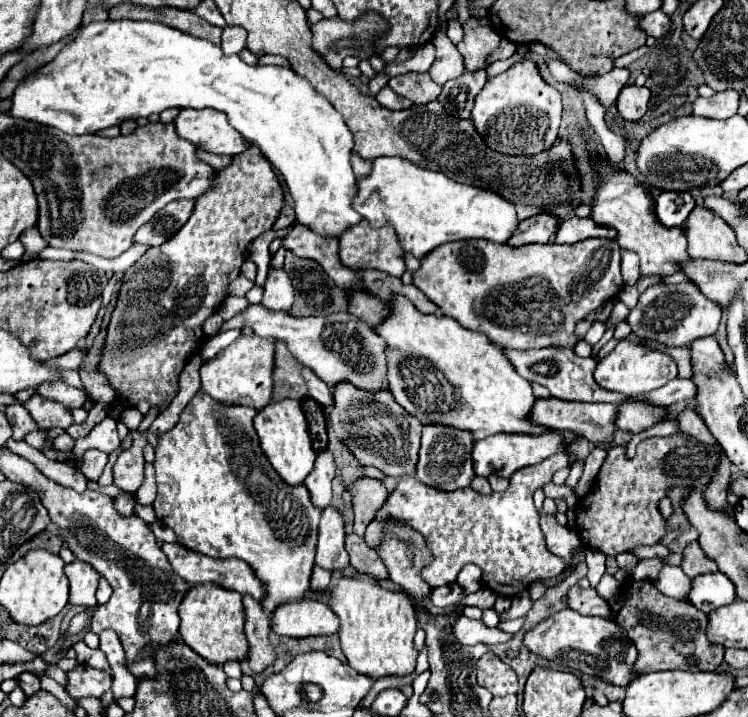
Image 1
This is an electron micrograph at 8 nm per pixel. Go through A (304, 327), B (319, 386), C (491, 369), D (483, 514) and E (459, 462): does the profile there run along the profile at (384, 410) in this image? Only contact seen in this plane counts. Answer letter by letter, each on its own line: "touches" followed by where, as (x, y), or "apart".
A: touches (358, 386)
B: touches (331, 398)
C: touches (404, 406)
D: touches (406, 476)
E: touches (418, 450)

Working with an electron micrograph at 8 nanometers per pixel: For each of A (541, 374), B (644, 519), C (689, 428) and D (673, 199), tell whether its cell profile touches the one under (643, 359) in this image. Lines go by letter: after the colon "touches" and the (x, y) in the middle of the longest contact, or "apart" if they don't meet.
A: touches (601, 386)
B: apart
C: apart
D: apart

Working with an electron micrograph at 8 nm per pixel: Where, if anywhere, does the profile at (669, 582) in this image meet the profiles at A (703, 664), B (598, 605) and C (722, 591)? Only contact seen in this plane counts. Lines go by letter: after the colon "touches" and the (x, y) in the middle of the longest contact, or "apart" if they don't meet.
A: touches (666, 594)
B: apart
C: touches (689, 591)

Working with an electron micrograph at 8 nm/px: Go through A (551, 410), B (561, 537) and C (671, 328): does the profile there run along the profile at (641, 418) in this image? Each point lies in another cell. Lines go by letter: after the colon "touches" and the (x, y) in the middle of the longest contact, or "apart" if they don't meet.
A: touches (615, 417)
B: apart
C: apart

